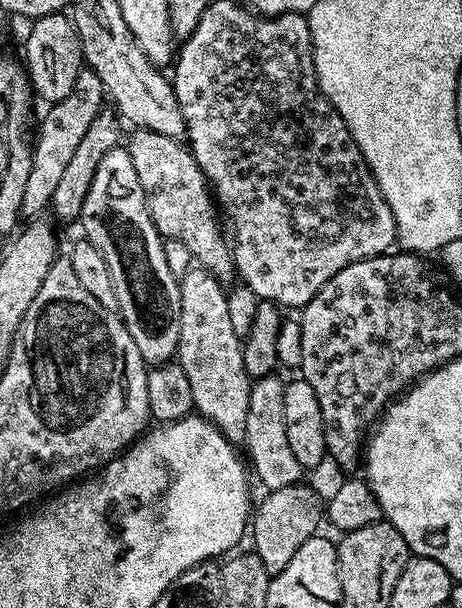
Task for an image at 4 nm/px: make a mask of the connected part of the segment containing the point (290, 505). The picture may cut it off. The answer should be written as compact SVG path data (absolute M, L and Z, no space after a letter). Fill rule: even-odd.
M300 482L293 486L281 486L281 490L267 492L264 497L260 504L258 501L254 509L253 519L249 524L249 540L251 536L252 542L255 543L253 551L261 558L261 563L264 564L267 573L270 576L276 576L278 572L285 570L285 566L289 566L289 561L292 560L293 554L297 554L297 550L301 550L301 545L309 542L309 538L320 531L319 523L324 523L325 520L325 500L324 497L319 497L307 485L307 482Z

